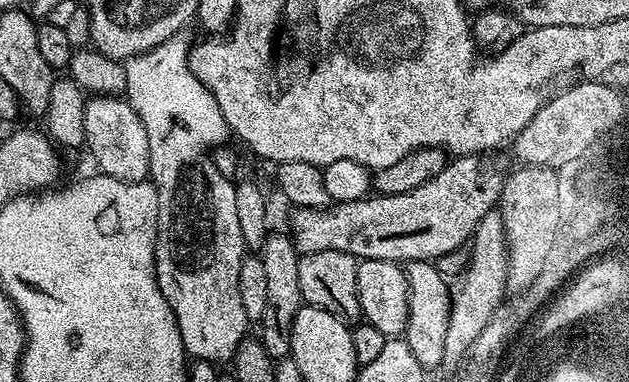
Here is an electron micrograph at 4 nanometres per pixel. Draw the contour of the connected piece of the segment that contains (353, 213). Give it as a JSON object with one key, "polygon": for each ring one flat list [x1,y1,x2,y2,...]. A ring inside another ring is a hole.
{"polygon":[[459,155,448,163,444,169,437,175,433,175,433,179,429,179,425,183,418,185,413,191,405,191,404,193,384,193,382,195,368,195,362,201,341,201,332,204,330,207,317,208,301,208,296,206,292,212,291,229,289,228,289,235,295,244,295,249,301,255,316,254,317,251,345,251,349,255,353,255,357,259,365,260,387,260,396,263,406,263,409,261,430,261,434,262,435,257,443,257,446,253,451,253,454,249,459,249,468,244,471,236,477,231,477,223,481,223,481,219,485,218,490,211,494,210,499,204,499,197,502,194,503,182,505,175,497,175,500,168,496,162,483,161,482,156,479,155]]}

